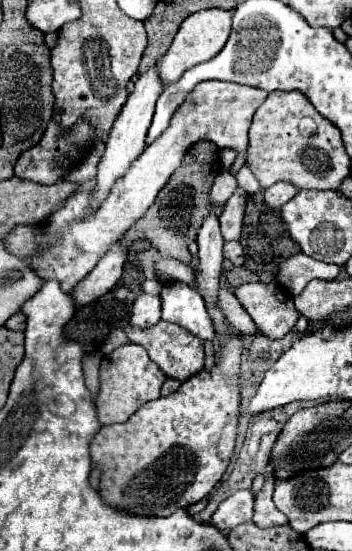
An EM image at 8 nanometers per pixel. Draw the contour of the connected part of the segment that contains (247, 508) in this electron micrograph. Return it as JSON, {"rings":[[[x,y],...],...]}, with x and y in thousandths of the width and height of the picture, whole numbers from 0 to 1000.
{"rings":[[[682,887],[648,906],[625,913],[602,938],[602,953],[614,953],[625,964],[648,967],[659,956],[699,949],[716,942],[716,924],[722,924],[722,898],[710,887]]]}

